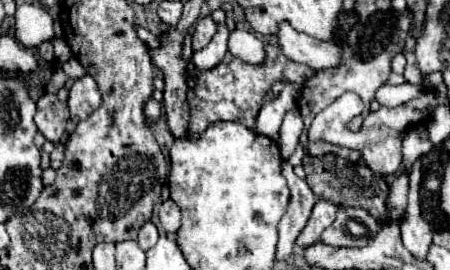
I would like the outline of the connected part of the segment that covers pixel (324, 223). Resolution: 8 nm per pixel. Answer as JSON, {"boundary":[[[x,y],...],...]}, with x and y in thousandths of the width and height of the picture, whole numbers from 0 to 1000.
{"boundary":[[[709,737],[696,767],[696,789],[691,789],[678,848],[660,878],[660,907],[669,907],[669,915],[700,907],[709,893],[718,848],[744,819],[744,796],[749,796],[749,759],[740,759],[736,744]]]}

